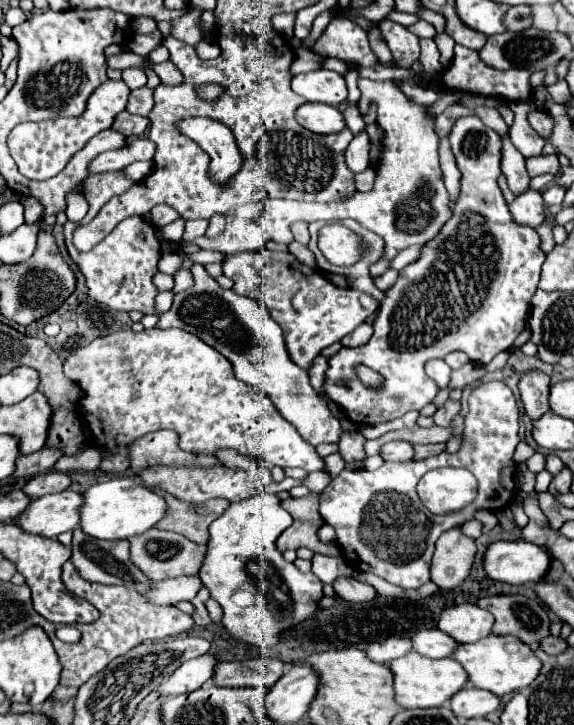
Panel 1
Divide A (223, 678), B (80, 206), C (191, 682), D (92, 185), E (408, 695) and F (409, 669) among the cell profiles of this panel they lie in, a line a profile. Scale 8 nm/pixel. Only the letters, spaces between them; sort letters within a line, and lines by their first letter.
A
B
C
D
E F

